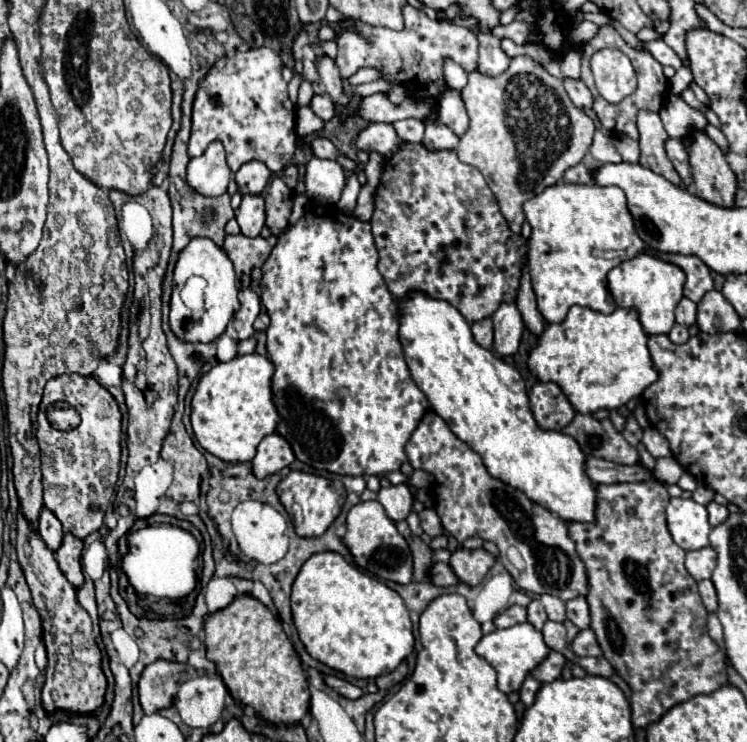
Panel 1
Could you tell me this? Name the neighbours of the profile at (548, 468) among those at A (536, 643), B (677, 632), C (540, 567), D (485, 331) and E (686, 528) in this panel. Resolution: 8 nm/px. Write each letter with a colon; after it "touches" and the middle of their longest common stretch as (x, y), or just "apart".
A: apart
B: touches (594, 512)
C: touches (490, 473)
D: touches (477, 341)
E: apart

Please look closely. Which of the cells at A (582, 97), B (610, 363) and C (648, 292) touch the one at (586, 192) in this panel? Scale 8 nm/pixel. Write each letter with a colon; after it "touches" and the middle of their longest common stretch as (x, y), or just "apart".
A: apart
B: touches (584, 307)
C: touches (615, 267)

